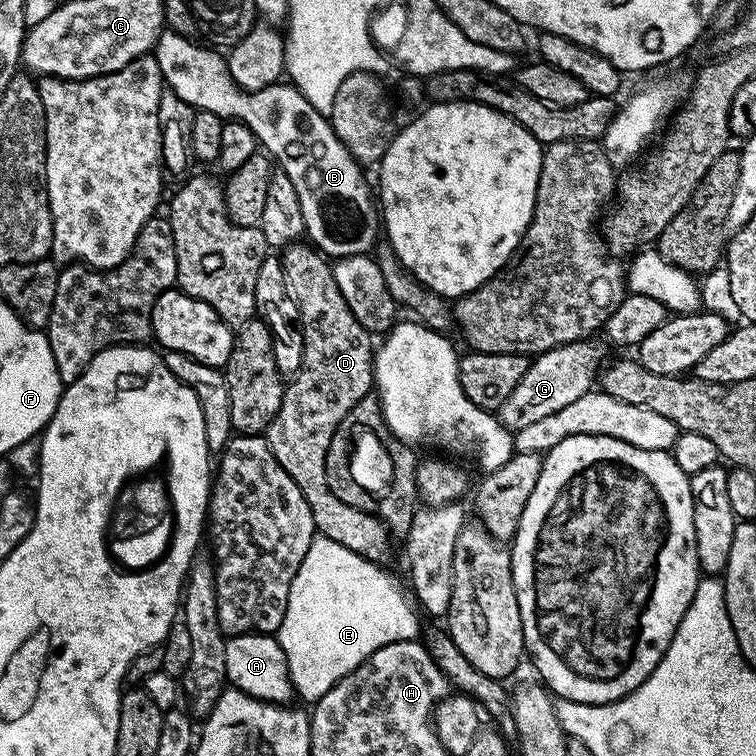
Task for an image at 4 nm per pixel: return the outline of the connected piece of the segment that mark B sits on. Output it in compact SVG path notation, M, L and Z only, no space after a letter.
M167 30L161 32L156 40L154 55L167 91L178 94L178 98L182 98L182 102L186 102L194 110L218 114L225 121L240 121L253 131L257 145L275 161L279 171L286 173L290 182L294 182L294 190L298 190L298 202L302 202L307 239L325 257L340 260L350 255L369 255L378 243L376 235L381 235L382 232L378 200L374 195L373 185L371 188L364 177L365 169L350 154L350 150L342 146L338 134L334 134L329 117L314 110L314 106L306 102L303 94L288 82L277 82L253 92L239 88L230 74L227 59L223 55L219 56L215 47L203 48L196 42L193 37Z

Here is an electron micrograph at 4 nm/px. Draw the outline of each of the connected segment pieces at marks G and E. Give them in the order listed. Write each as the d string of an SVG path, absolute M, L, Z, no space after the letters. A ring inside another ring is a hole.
M585 338L552 348L549 352L539 353L529 363L526 374L522 374L522 382L518 382L510 396L500 403L498 409L500 423L514 434L522 430L522 426L531 426L533 422L570 406L570 402L578 402L582 394L593 391L598 373L605 363L605 345L601 344L596 338Z
M319 534L312 537L310 550L306 550L306 558L302 558L298 574L294 574L290 598L286 602L286 614L282 618L278 633L297 697L301 696L309 702L318 701L346 674L353 672L363 660L368 660L374 650L390 642L414 640L421 635L420 620L416 617L417 609L413 601L406 592L404 597L399 582L380 568L383 567L379 563L354 554L354 550L346 550L346 546L338 546L338 542L330 538Z

